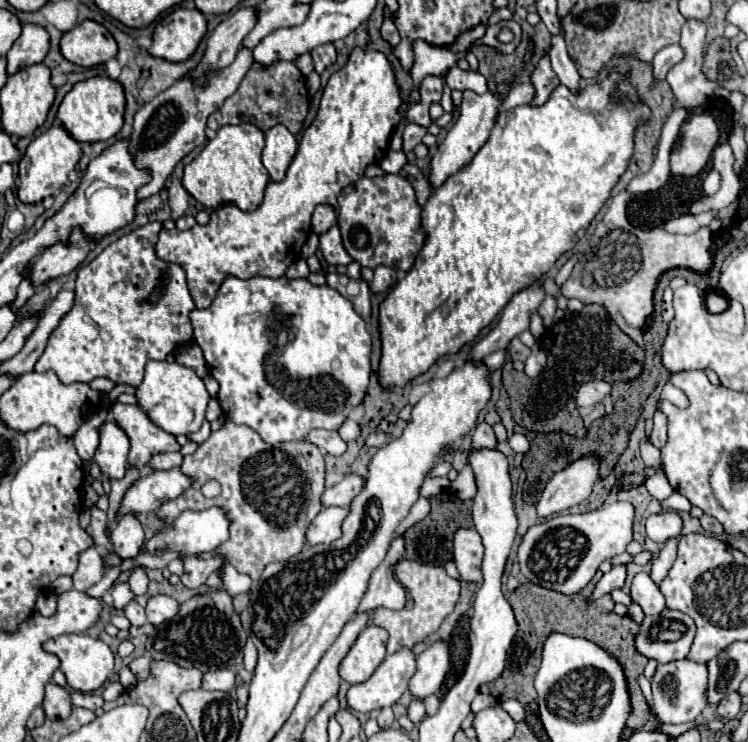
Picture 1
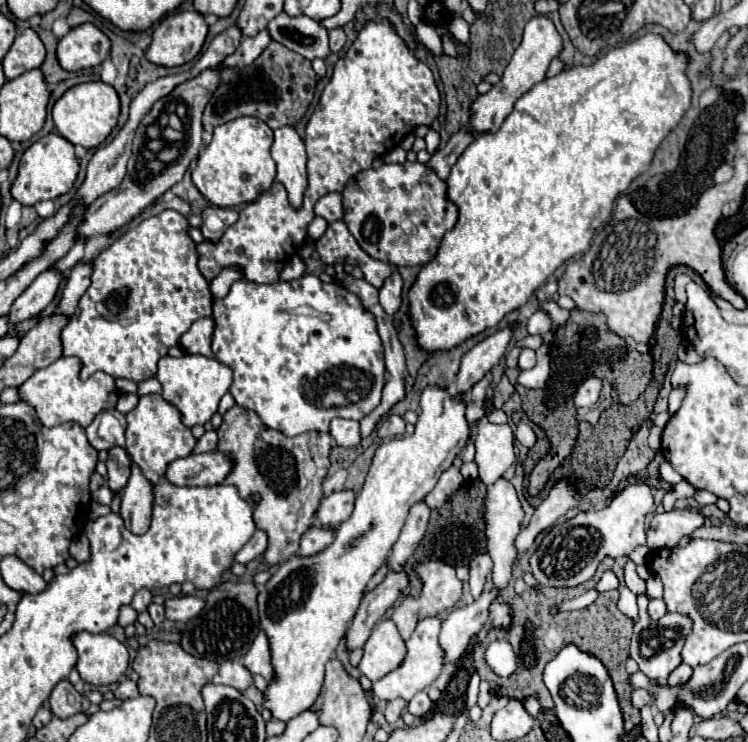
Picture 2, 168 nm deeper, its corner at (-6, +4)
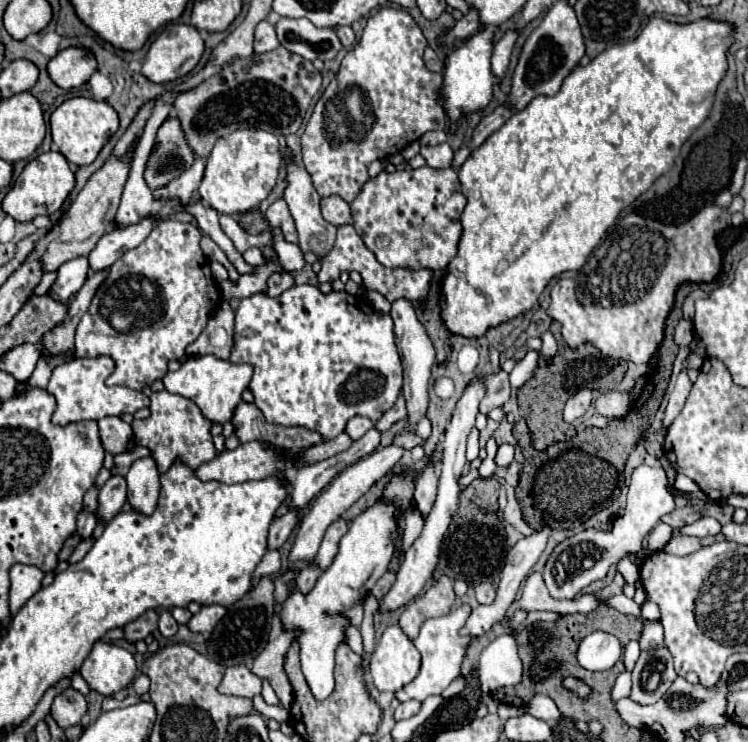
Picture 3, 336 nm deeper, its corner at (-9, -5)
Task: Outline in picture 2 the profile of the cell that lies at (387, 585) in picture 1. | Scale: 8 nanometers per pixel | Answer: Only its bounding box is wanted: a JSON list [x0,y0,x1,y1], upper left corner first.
[385,502,431,572]

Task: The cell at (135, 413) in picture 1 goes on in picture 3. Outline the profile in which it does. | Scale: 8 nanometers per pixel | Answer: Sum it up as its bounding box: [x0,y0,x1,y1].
[132,389,218,473]

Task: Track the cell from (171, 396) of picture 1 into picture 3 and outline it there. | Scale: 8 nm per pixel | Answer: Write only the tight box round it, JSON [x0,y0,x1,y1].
[164,355,254,423]

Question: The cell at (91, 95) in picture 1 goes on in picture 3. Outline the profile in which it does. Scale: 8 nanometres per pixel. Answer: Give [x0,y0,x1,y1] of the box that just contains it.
[50,97,118,165]

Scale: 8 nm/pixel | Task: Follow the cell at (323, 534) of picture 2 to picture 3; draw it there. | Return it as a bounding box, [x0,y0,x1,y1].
[296,565,320,593]

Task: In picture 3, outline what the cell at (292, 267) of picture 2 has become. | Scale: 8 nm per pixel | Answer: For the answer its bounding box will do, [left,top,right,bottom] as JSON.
[266,273,294,297]

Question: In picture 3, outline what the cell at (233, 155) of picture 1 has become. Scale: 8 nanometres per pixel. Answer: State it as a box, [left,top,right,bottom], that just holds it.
[200,129,282,215]

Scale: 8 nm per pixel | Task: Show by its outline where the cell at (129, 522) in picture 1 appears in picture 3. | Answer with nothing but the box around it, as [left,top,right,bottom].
[126,457,160,515]

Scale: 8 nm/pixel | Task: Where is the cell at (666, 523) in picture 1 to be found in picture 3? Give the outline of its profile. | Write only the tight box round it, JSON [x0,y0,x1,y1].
[676,517,722,537]

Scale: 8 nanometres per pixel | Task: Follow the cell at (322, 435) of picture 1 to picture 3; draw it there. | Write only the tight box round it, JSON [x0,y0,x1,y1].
[346,417,374,441]

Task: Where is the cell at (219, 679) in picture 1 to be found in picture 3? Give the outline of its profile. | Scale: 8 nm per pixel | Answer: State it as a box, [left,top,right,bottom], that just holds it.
[218,665,262,697]

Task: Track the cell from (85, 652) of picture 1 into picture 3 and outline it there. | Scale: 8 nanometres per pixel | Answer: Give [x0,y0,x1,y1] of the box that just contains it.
[80,641,136,695]

